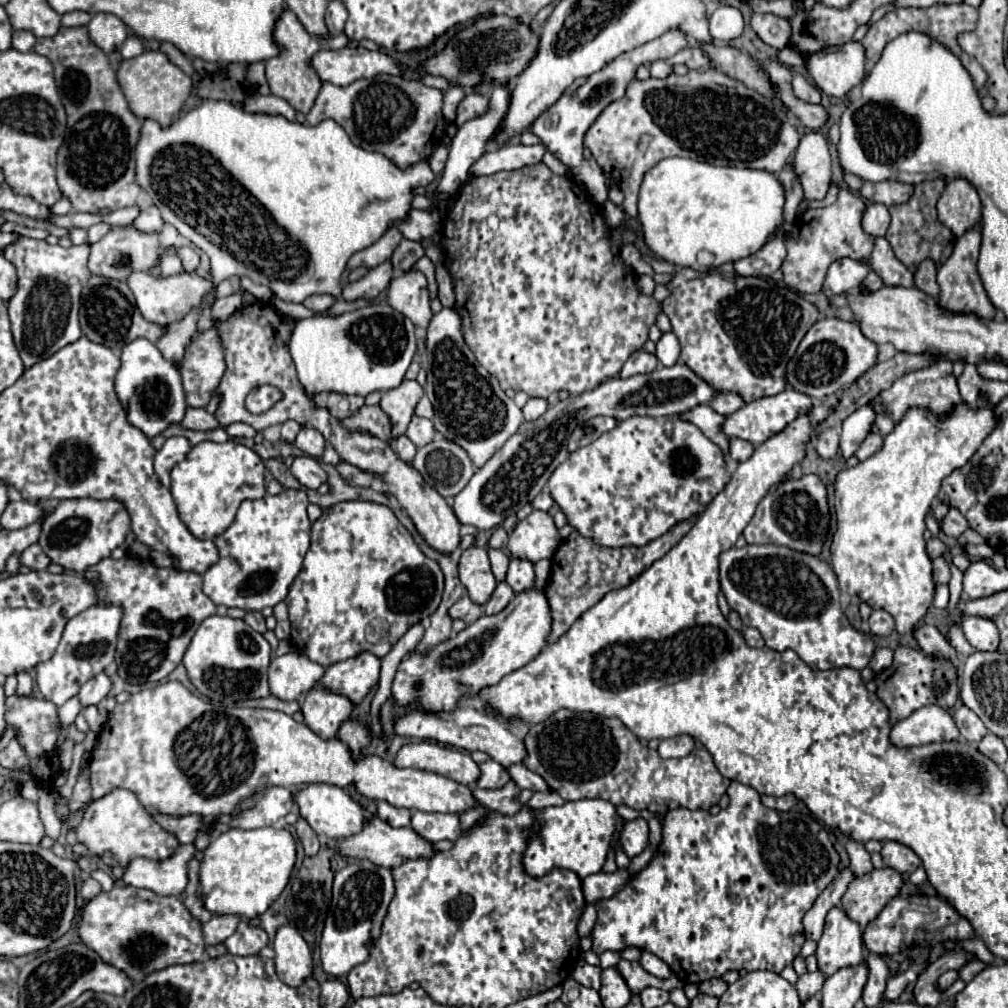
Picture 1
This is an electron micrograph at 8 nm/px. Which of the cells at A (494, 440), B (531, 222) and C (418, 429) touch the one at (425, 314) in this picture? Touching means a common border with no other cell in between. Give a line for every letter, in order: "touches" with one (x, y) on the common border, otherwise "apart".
A: touches (429, 323)
B: apart
C: apart

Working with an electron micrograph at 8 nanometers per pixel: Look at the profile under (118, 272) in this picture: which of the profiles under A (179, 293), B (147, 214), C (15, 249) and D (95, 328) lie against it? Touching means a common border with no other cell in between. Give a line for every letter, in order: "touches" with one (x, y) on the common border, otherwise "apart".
A: touches (137, 271)
B: touches (141, 231)
C: touches (87, 261)
D: touches (108, 278)

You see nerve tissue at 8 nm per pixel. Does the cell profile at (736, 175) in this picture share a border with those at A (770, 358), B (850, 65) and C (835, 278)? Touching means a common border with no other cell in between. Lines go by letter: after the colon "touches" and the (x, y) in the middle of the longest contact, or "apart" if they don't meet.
A: touches (697, 270)
B: apart
C: apart

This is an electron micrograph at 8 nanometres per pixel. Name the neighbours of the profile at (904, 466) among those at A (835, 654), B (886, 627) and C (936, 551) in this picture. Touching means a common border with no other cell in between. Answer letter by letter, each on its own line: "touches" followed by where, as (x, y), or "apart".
A: touches (836, 579)
B: touches (889, 613)
C: touches (927, 551)

